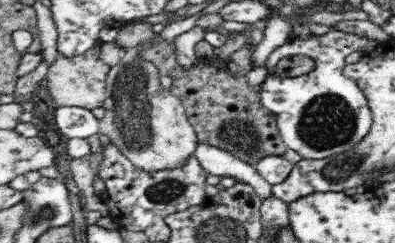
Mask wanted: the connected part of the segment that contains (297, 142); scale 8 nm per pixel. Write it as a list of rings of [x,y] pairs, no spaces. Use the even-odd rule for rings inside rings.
[[[330,28],[324,35],[310,35],[306,39],[301,39],[292,32],[290,39],[284,41],[278,49],[274,49],[265,62],[265,80],[259,85],[260,104],[264,110],[276,116],[277,128],[279,129],[282,141],[288,149],[294,149],[308,159],[322,159],[355,146],[364,137],[372,125],[372,111],[369,109],[364,92],[358,84],[344,75],[346,62],[344,59],[354,53],[354,51],[370,52],[379,45],[378,41],[358,35],[358,33],[348,33],[348,31],[337,31]],[[299,55],[306,56],[314,60],[316,67],[308,75],[282,76],[276,72],[276,65],[286,56]]]

